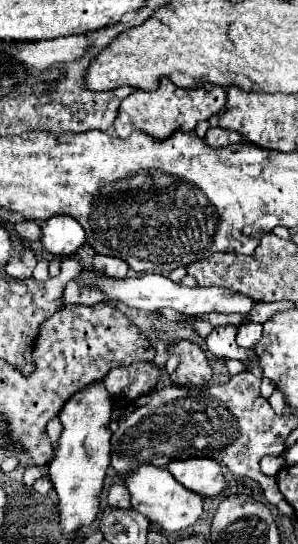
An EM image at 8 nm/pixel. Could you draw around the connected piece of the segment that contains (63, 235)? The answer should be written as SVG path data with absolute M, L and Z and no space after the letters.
M51 216L41 224L41 242L55 256L73 256L85 244L85 230L71 216Z

